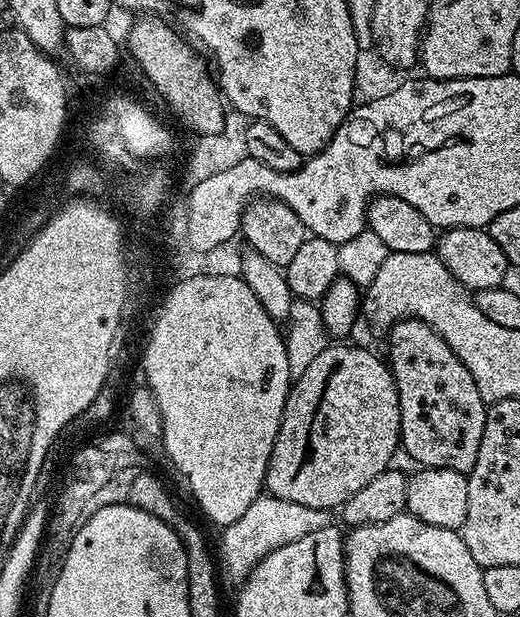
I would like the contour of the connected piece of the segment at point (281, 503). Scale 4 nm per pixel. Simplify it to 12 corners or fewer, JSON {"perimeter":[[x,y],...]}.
{"perimeter":[[265,493],[220,532],[242,581],[277,547],[331,523],[328,510]]}

